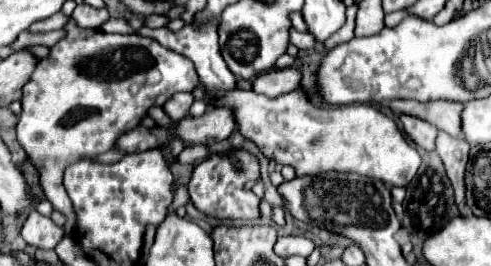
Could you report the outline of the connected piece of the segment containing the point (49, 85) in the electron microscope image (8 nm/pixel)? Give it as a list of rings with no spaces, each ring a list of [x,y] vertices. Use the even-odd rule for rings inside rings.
[[[69,18],[63,30],[67,32],[65,38],[61,38],[55,46],[51,46],[47,58],[41,58],[35,64],[31,78],[23,86],[23,96],[21,96],[23,112],[17,122],[17,140],[25,148],[29,162],[35,166],[45,196],[49,198],[55,210],[67,216],[67,224],[63,228],[67,236],[71,236],[75,226],[75,214],[73,214],[73,206],[69,204],[69,196],[65,194],[63,188],[65,168],[79,160],[89,160],[111,150],[121,134],[137,128],[141,120],[149,116],[149,110],[153,106],[163,106],[173,94],[181,90],[191,92],[199,84],[199,78],[189,58],[161,46],[153,38],[145,38],[139,34],[129,34],[129,36],[105,34],[103,30],[97,28],[81,28],[73,18]],[[151,68],[155,68],[157,74],[155,82],[151,80],[149,74]]]

